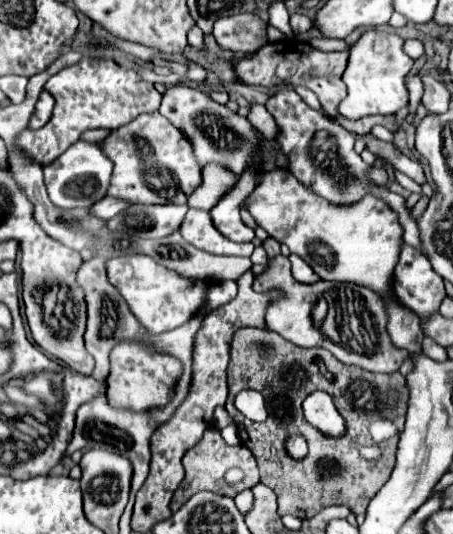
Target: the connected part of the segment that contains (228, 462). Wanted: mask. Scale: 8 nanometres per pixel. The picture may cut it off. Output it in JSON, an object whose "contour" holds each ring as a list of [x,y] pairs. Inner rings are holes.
{"contour":[[[208,428],[208,430],[204,432],[202,440],[200,440],[194,448],[190,448],[190,450],[186,452],[182,464],[184,464],[184,468],[186,468],[186,478],[182,480],[180,488],[174,492],[174,498],[172,498],[172,504],[170,504],[170,510],[172,510],[172,512],[176,512],[178,508],[182,508],[182,504],[186,504],[186,500],[190,500],[190,476],[192,476],[192,496],[194,496],[196,492],[210,490],[210,492],[218,492],[218,494],[222,494],[222,496],[234,498],[234,496],[236,496],[238,492],[242,492],[244,488],[254,488],[254,486],[258,484],[258,480],[260,480],[258,468],[256,468],[256,460],[254,460],[254,456],[252,456],[252,452],[250,452],[246,446],[242,446],[242,444],[238,444],[238,446],[228,446],[228,444],[222,440],[218,428]],[[232,466],[242,468],[244,474],[246,474],[244,484],[240,484],[240,486],[236,486],[236,488],[230,488],[230,486],[224,482],[224,472],[226,472],[228,468],[232,468]]]}

